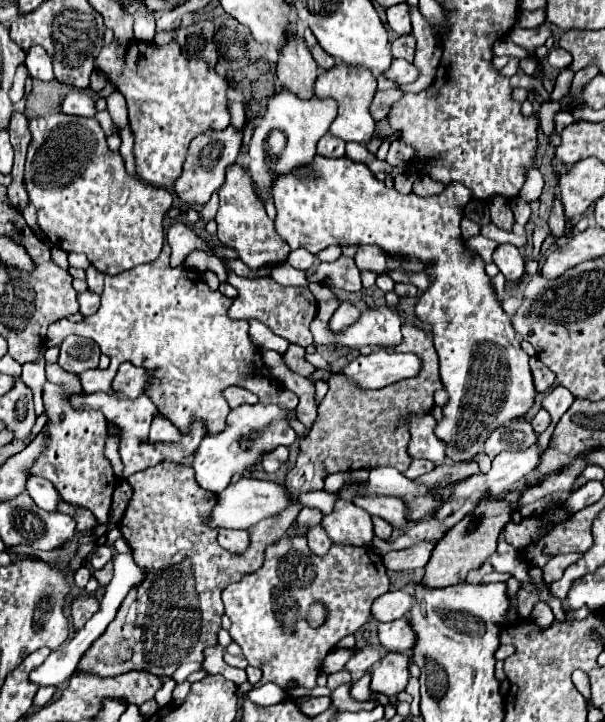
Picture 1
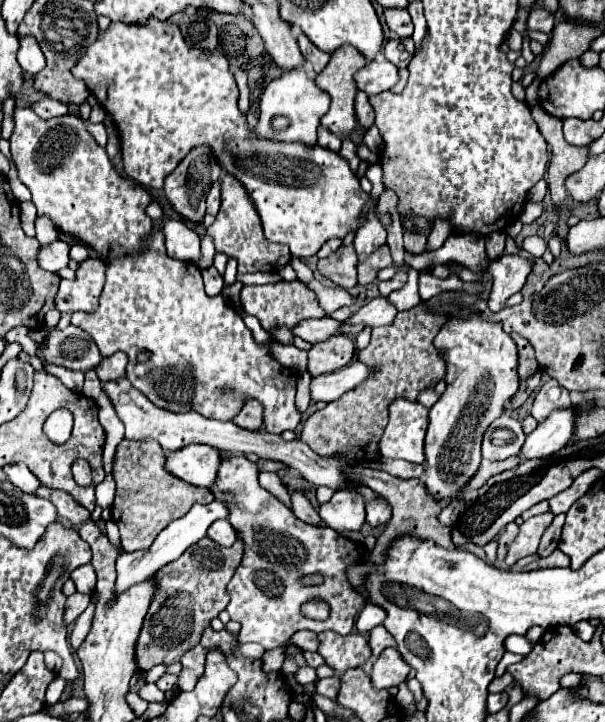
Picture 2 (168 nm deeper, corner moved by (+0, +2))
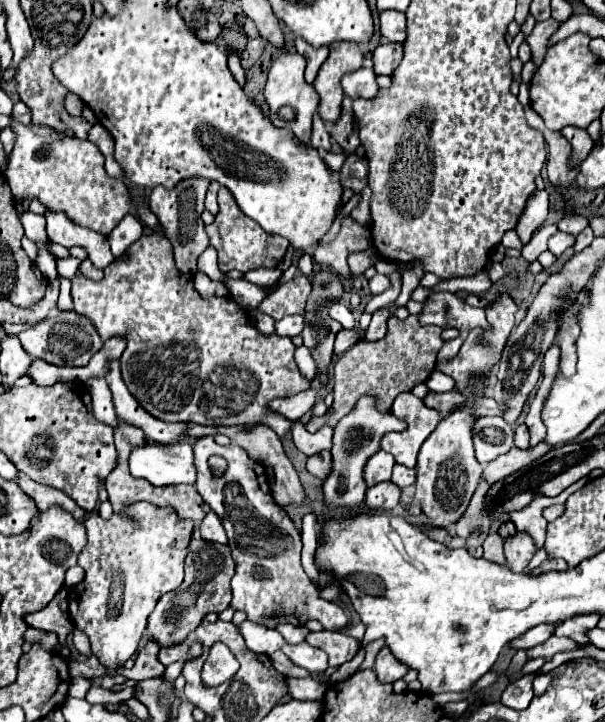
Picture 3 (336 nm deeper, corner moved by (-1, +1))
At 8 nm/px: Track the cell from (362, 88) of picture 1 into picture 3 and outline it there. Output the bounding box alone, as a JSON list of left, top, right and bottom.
[314,43,364,125]

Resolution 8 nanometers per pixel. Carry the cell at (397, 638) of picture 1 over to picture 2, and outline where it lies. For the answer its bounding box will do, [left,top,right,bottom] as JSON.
[369,626,395,656]

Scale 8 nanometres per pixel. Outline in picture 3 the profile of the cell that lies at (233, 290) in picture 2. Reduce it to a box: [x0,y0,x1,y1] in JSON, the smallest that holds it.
[244,269,282,287]

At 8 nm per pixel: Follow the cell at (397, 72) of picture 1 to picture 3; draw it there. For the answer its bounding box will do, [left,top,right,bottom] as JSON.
[342,54,378,99]

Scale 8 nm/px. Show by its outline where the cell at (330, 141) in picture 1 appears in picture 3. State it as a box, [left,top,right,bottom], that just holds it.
[312,115,332,151]

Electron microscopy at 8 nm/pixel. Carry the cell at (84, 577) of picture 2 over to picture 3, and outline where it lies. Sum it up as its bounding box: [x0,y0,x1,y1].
[66,567,84,587]

